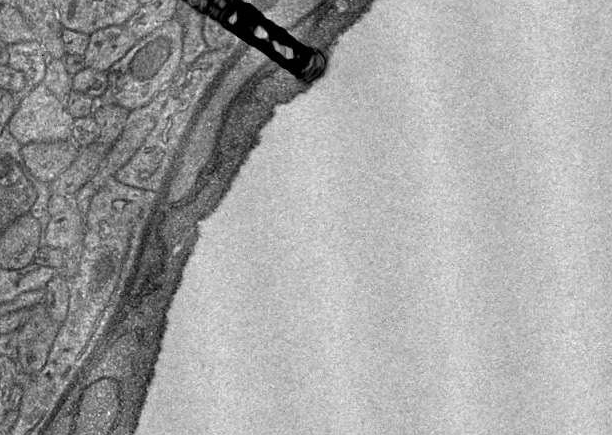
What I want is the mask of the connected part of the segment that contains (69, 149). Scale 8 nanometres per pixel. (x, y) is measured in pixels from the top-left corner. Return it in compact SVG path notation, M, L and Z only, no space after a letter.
M71 140L32 142L21 146L21 155L31 174L41 182L52 182L78 156L80 147Z

